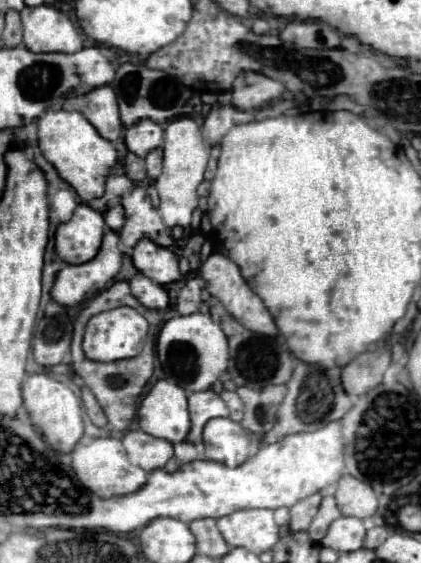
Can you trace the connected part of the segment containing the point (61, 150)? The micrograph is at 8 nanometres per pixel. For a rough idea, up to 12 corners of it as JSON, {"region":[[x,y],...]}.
{"region":[[77,111],[39,117],[39,149],[83,201],[105,193],[113,145]]}

